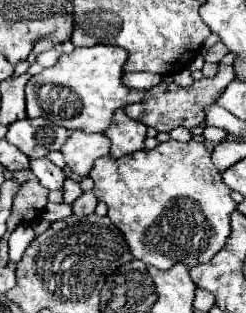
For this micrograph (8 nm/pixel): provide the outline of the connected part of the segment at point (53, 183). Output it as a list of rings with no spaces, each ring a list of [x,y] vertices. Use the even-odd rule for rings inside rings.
[[[46,157],[30,159],[30,169],[46,189],[62,189],[62,183],[64,183],[66,175],[64,175],[64,171],[60,167],[56,167]]]

